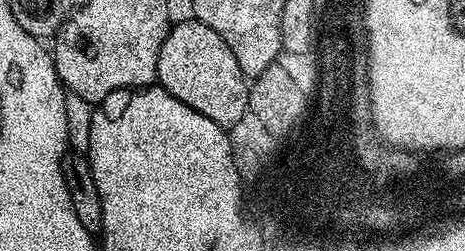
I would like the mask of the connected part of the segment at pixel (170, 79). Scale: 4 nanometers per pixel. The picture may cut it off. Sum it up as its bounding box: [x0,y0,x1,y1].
[157,20,248,128]

